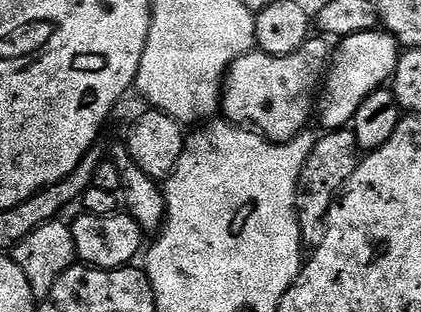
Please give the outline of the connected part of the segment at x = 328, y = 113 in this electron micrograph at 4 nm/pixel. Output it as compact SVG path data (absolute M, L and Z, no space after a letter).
M383 29L342 38L332 50L317 97L317 121L319 117L321 129L331 132L350 126L365 99L394 77L400 52L399 41Z

